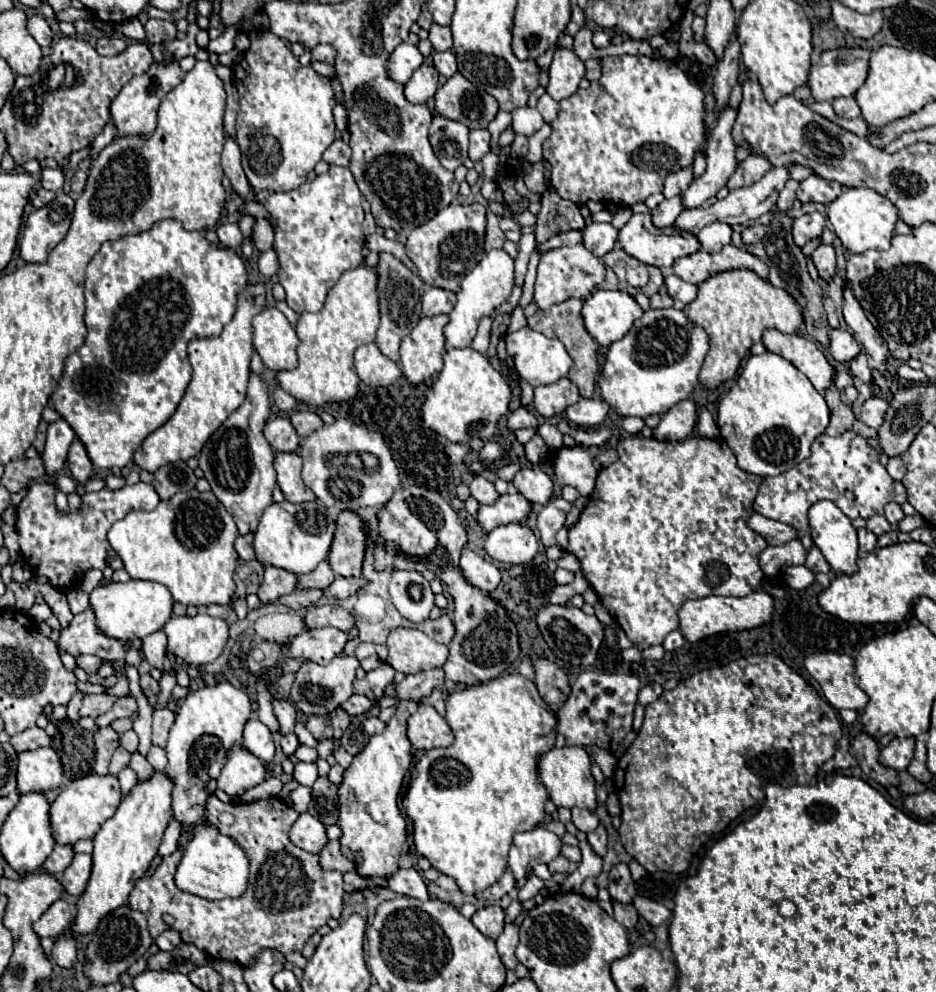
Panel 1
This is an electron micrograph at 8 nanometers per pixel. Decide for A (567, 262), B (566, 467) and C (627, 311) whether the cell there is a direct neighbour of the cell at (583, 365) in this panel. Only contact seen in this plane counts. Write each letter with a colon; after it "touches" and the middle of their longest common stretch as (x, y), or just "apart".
A: touches (560, 302)
B: apart
C: touches (585, 326)

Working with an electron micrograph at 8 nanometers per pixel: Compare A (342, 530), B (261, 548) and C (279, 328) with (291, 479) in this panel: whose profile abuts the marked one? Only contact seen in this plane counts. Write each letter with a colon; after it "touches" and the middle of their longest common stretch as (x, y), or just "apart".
A: apart
B: touches (300, 502)
C: apart

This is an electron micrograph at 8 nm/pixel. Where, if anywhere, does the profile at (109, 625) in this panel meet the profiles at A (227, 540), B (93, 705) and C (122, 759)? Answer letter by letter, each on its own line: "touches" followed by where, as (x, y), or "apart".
A: touches (156, 582)
B: apart
C: apart

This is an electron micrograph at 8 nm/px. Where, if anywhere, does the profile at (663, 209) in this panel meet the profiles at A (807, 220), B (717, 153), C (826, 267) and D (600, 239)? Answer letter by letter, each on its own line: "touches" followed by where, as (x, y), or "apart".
A: apart
B: touches (682, 202)
C: apart
D: apart

